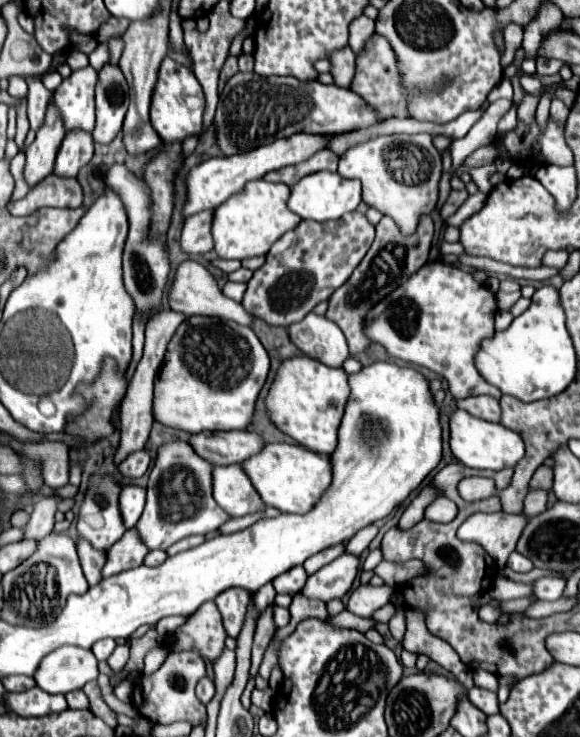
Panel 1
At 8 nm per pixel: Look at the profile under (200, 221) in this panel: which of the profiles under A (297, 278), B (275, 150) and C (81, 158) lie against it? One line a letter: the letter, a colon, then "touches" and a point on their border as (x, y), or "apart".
A: apart
B: touches (197, 212)
C: apart

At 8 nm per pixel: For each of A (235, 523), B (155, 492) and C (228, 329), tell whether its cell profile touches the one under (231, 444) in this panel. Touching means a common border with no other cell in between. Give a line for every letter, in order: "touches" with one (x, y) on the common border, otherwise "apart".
A: apart
B: touches (199, 454)
C: touches (219, 431)

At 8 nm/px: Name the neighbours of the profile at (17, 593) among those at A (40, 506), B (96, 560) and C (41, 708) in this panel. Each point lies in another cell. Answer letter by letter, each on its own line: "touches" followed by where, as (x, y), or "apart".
A: touches (45, 535)
B: touches (80, 563)
C: apart

